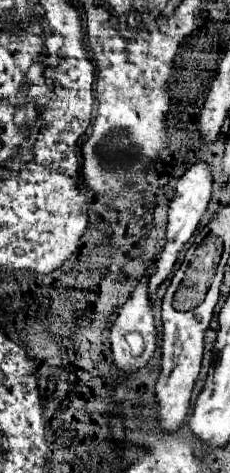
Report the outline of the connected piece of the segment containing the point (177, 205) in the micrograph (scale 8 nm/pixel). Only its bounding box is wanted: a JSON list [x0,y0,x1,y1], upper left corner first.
[150,161,214,295]

